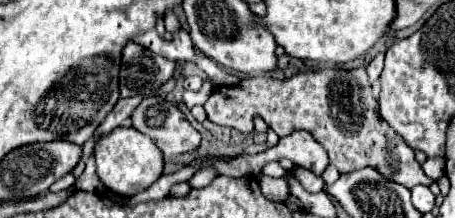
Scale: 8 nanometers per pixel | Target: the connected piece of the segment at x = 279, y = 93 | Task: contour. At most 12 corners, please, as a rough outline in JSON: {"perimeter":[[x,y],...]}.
{"perimeter":[[364,66],[214,88],[210,122],[306,130],[340,172],[430,184]]}

